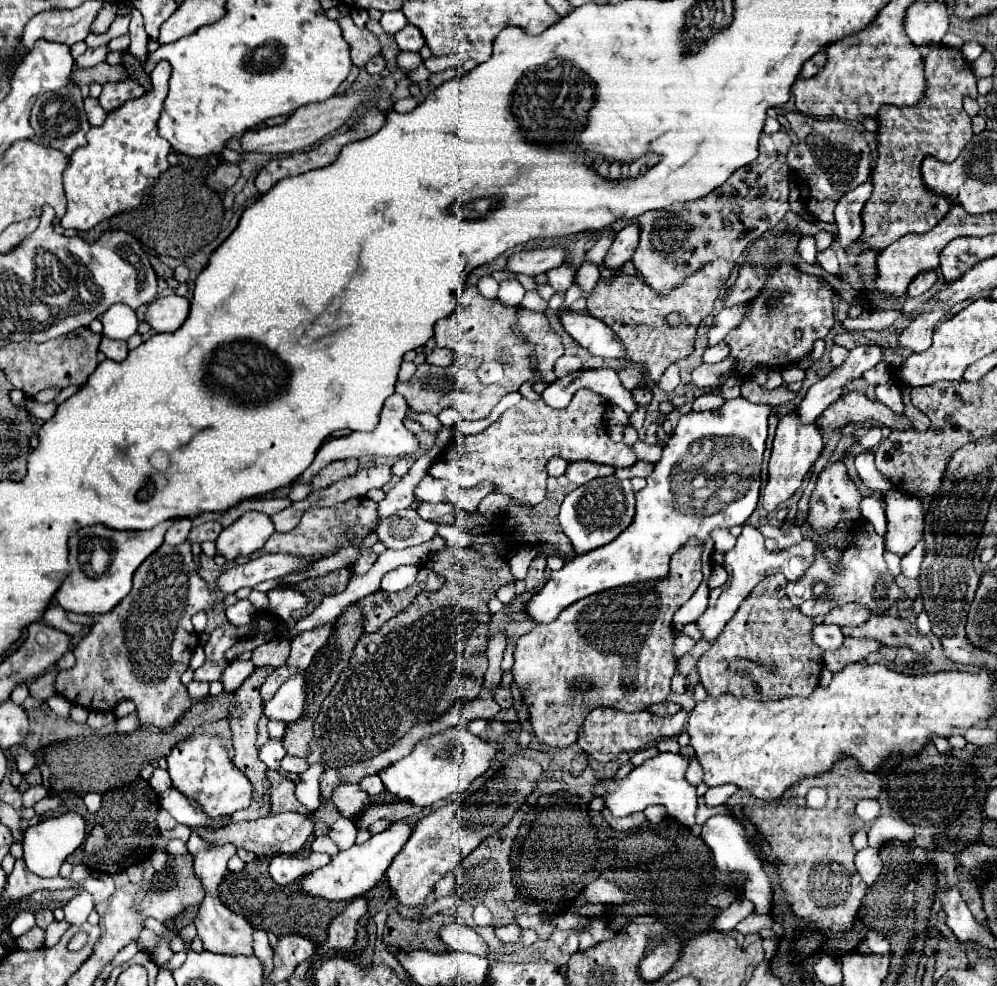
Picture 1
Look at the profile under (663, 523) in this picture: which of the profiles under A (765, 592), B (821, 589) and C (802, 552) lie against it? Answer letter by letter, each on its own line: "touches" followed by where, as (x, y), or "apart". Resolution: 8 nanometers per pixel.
A: apart
B: apart
C: touches (706, 607)

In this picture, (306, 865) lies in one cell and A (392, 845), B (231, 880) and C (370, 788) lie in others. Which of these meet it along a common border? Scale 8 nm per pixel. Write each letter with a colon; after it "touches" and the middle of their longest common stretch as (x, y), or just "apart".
A: touches (315, 868)
B: touches (274, 880)
C: apart

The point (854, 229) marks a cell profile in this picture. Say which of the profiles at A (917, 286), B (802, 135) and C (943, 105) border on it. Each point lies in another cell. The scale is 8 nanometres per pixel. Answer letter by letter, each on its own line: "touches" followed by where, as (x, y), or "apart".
A: apart
B: touches (844, 195)
C: touches (863, 208)

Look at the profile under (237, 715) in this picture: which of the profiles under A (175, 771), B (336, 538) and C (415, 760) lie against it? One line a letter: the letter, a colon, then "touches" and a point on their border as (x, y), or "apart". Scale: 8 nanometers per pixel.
A: touches (250, 782)
B: apart
C: apart

